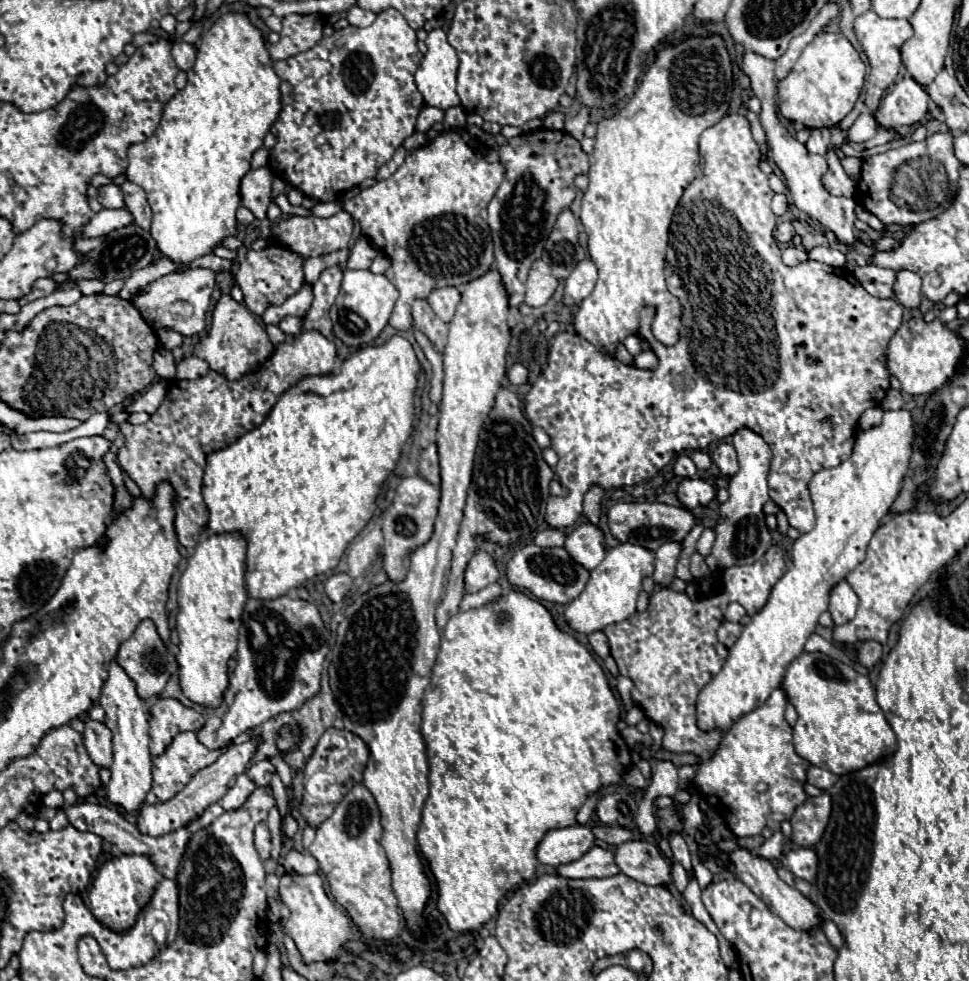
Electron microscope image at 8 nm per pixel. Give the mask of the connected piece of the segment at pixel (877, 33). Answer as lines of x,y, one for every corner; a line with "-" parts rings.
865,11
863,15
859,15
855,19
855,35
857,35
857,41
859,45
863,47
867,59
869,59
869,67
871,67
871,73
869,73
869,83
867,83
867,99
865,99
865,105
869,109
869,113
875,113
879,103
881,103
881,97
885,93
885,89
889,85
895,83
895,77
901,69
901,45
913,35
913,27
907,19
883,19
879,17
875,11

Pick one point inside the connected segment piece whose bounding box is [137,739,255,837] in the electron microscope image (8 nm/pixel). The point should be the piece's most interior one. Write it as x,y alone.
208,786

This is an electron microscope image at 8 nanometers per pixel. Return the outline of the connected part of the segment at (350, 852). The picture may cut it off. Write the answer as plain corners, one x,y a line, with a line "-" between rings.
355,785
335,807
333,815
317,827
317,837
311,843
309,853
317,859
331,895
341,907
345,907
363,937
387,943
403,933
405,923
391,887
389,861
379,843
381,831
379,809
373,795
365,785

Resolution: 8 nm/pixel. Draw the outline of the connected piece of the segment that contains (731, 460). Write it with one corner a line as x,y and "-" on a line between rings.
719,443
719,447
713,451
711,459
717,463
721,475
729,475
731,477
739,469
737,455
735,455
735,447
731,447
729,443

